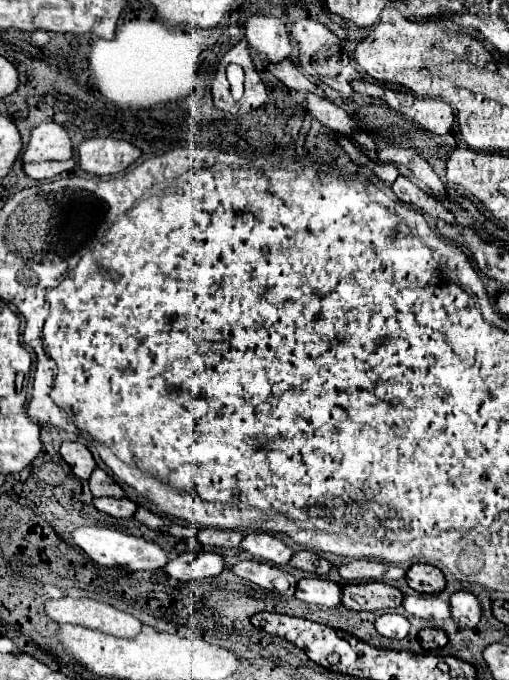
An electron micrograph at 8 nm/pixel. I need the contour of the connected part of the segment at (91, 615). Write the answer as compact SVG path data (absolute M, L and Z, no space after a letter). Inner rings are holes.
M93 598L47 600L45 614L57 624L77 624L117 638L135 638L141 632L141 622L135 616Z

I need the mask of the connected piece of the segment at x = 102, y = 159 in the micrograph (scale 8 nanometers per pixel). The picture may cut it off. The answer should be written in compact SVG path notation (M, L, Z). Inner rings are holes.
M91 138L79 146L79 166L93 176L123 172L139 156L141 152L133 144L115 138Z

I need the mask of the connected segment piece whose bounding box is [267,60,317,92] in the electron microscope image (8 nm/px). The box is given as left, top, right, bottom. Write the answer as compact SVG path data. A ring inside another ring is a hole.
M283 60L279 64L269 64L267 66L271 70L271 74L275 74L287 88L291 90L301 90L301 92L317 92L317 86L313 82L309 82L301 72L299 68L289 62L289 60Z

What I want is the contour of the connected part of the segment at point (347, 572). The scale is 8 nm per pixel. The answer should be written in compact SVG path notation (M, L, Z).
M353 560L339 566L339 574L345 582L383 582L387 564L373 560Z

